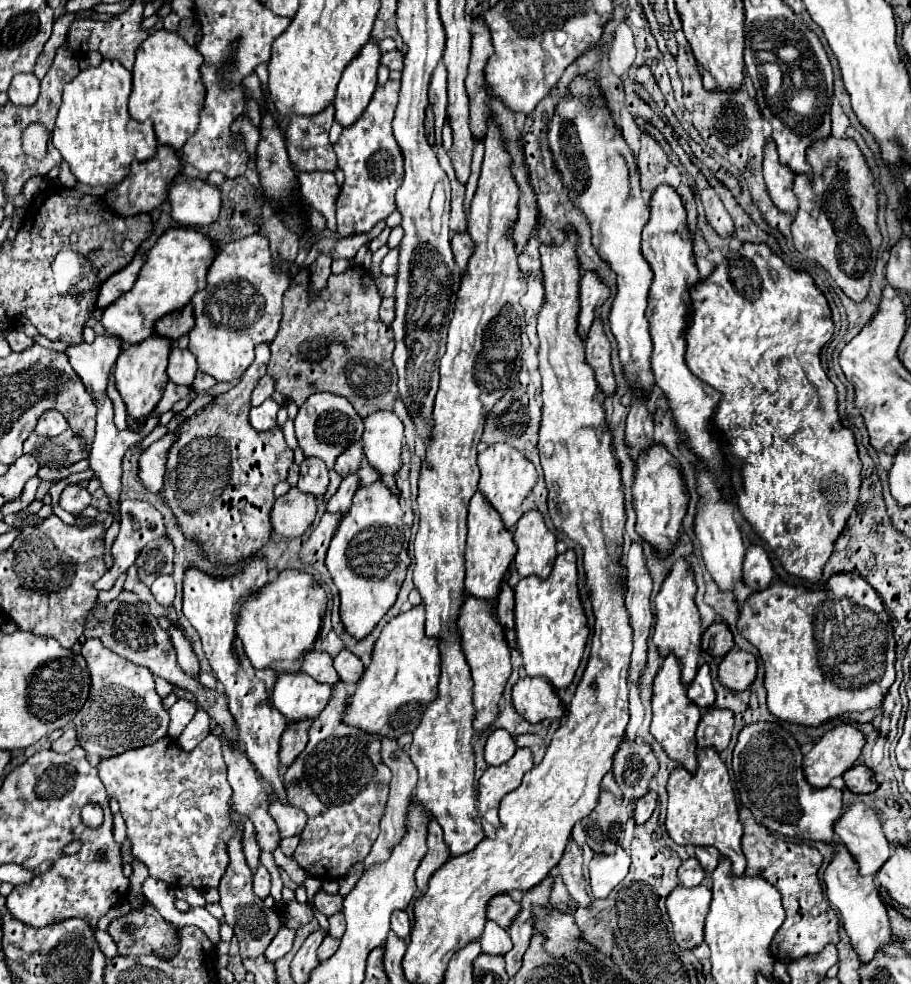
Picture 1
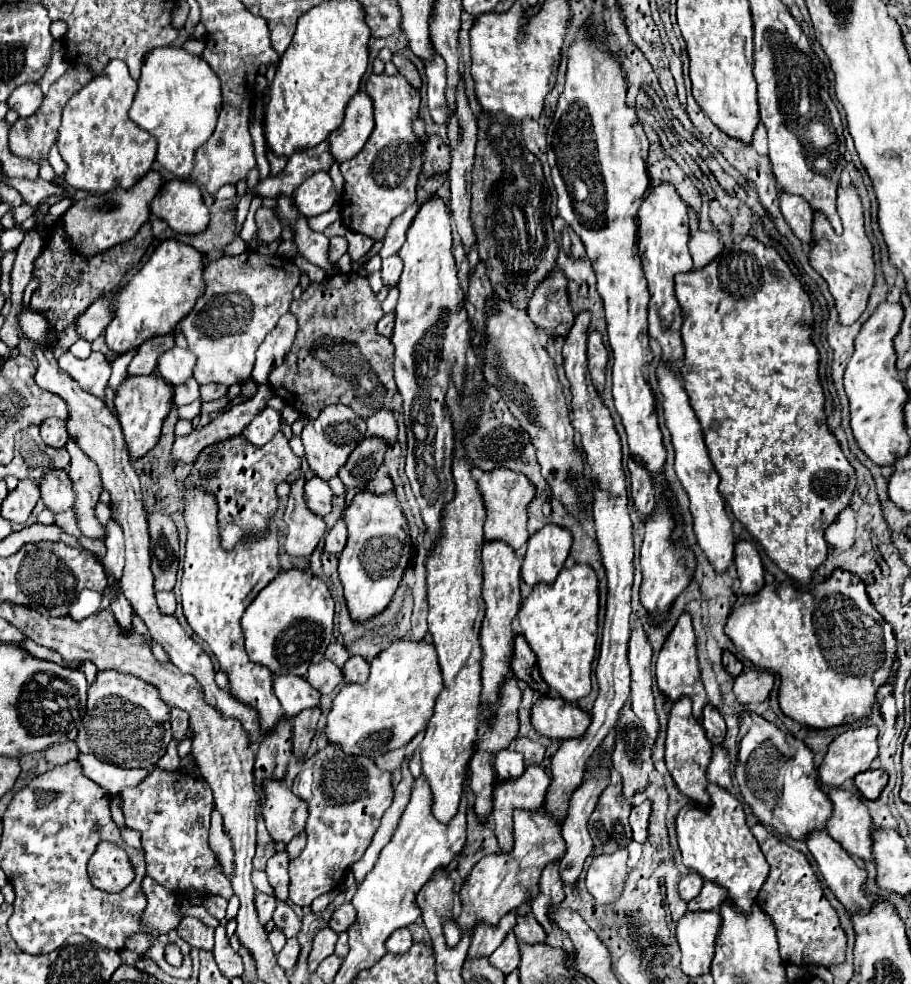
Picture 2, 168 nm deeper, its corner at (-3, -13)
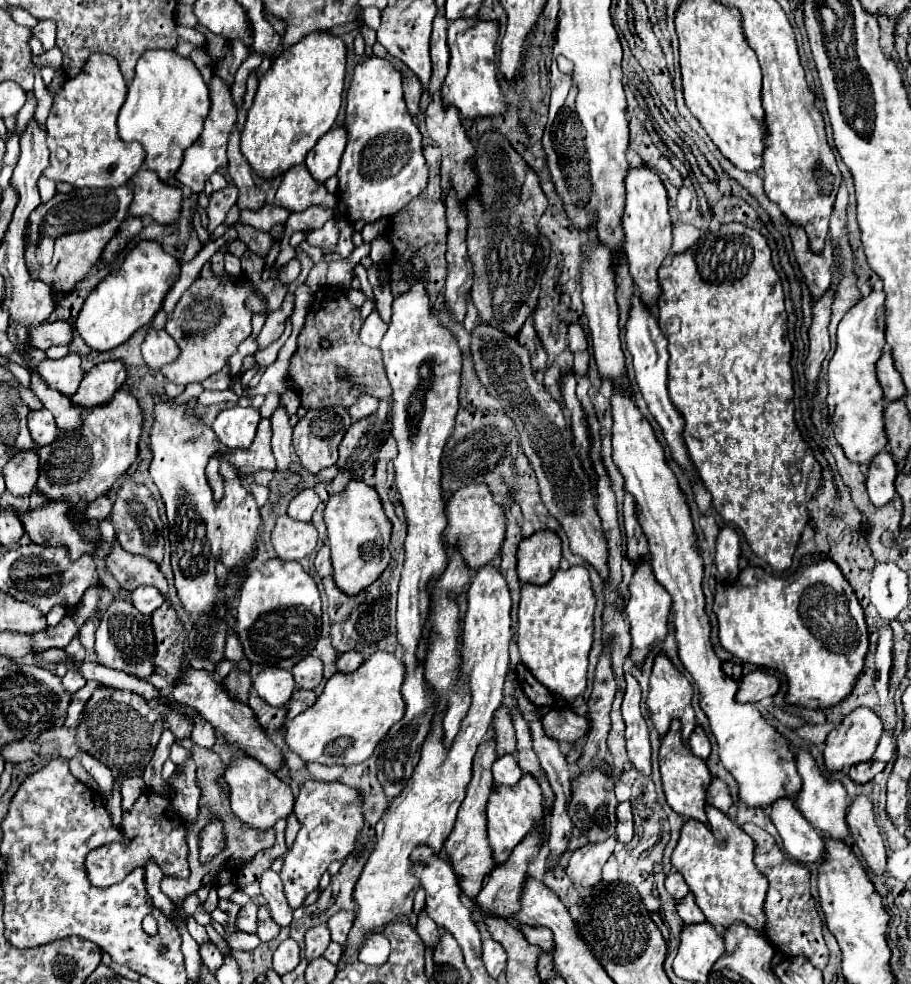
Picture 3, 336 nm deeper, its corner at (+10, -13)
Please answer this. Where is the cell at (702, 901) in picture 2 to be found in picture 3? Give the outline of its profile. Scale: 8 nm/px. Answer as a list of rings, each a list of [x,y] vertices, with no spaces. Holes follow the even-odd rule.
[[[691,893],[677,903],[677,913],[685,923],[701,923],[701,921],[705,921],[705,915],[701,913],[701,909],[695,903],[695,897]]]

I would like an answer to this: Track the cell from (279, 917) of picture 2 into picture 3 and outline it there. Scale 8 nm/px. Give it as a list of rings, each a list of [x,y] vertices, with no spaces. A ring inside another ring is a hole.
[[[265,905],[259,907],[259,927],[257,927],[257,935],[261,941],[271,941],[279,935],[281,927],[271,919],[271,913]]]

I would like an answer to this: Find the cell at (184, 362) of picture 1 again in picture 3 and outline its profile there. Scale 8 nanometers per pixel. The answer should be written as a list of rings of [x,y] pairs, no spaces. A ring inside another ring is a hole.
[[[147,329],[145,341],[141,345],[141,353],[149,369],[161,371],[165,365],[173,363],[179,357],[179,347],[167,331]]]

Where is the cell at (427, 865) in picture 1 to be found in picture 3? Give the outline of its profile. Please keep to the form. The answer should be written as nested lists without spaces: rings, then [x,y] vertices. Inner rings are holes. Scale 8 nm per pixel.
[[[425,909],[419,911],[419,915],[417,915],[417,927],[415,927],[415,929],[417,929],[419,937],[423,939],[423,943],[425,943],[427,947],[431,947],[431,949],[437,947],[437,943],[439,943],[439,939],[441,939],[441,929],[439,929],[437,923],[427,915]]]

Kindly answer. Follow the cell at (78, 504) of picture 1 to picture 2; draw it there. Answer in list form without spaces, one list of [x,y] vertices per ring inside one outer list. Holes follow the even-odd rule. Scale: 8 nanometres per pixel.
[[[69,466],[63,470],[49,470],[46,475],[42,475],[42,479],[38,481],[40,485],[40,499],[42,503],[52,511],[52,513],[60,513],[66,509],[72,509],[74,503],[74,491],[70,487],[70,479],[68,479]]]

